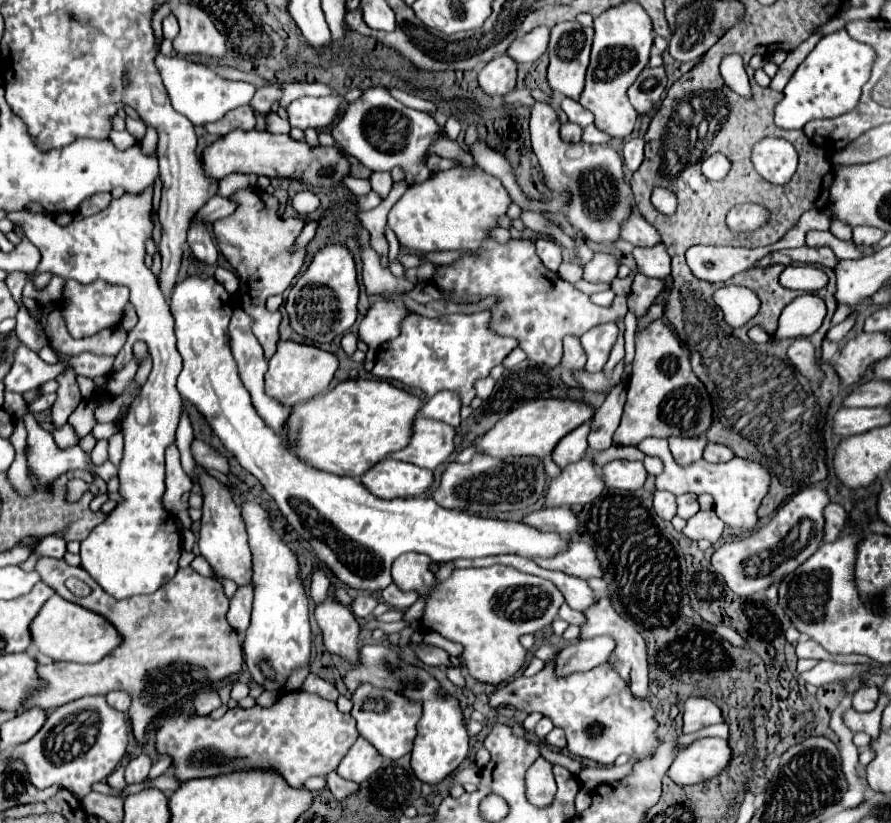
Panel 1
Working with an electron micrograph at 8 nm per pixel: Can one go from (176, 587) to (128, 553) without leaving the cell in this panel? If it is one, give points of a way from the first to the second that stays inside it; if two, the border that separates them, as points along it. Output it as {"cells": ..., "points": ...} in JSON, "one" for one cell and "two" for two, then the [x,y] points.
{"cells":"two","points":[[80,567],[84,568],[105,592],[118,599],[156,592],[175,576],[178,568]]}

